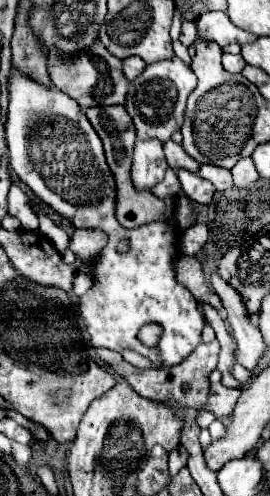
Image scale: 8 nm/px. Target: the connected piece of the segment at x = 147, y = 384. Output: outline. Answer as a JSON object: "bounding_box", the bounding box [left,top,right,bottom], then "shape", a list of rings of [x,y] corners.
{"bounding_box":[103,340,219,408],"shape":[[[213,340],[209,344],[199,344],[183,362],[171,366],[171,368],[159,368],[159,370],[139,370],[135,366],[131,366],[129,362],[123,360],[121,354],[107,350],[107,356],[103,358],[107,362],[107,366],[119,374],[121,378],[125,378],[135,392],[139,392],[143,398],[149,400],[179,400],[183,406],[189,408],[201,408],[207,400],[207,392],[209,392],[209,372],[217,368],[217,354],[219,354],[219,342]]]}

